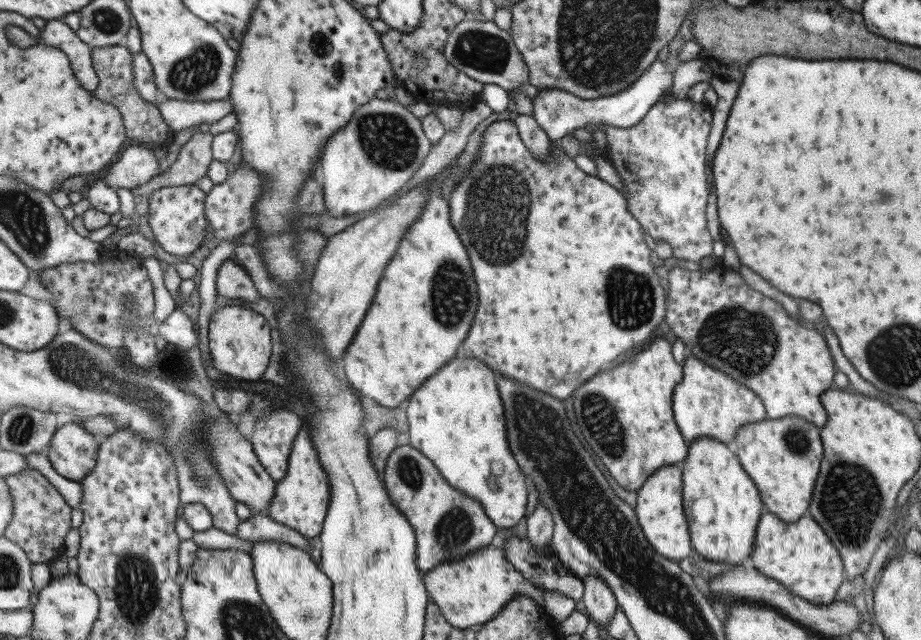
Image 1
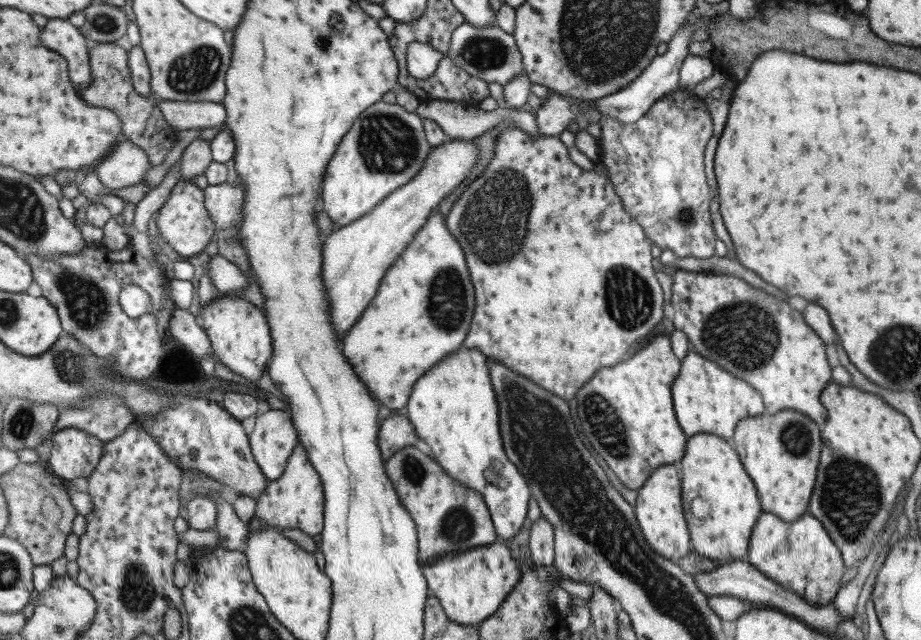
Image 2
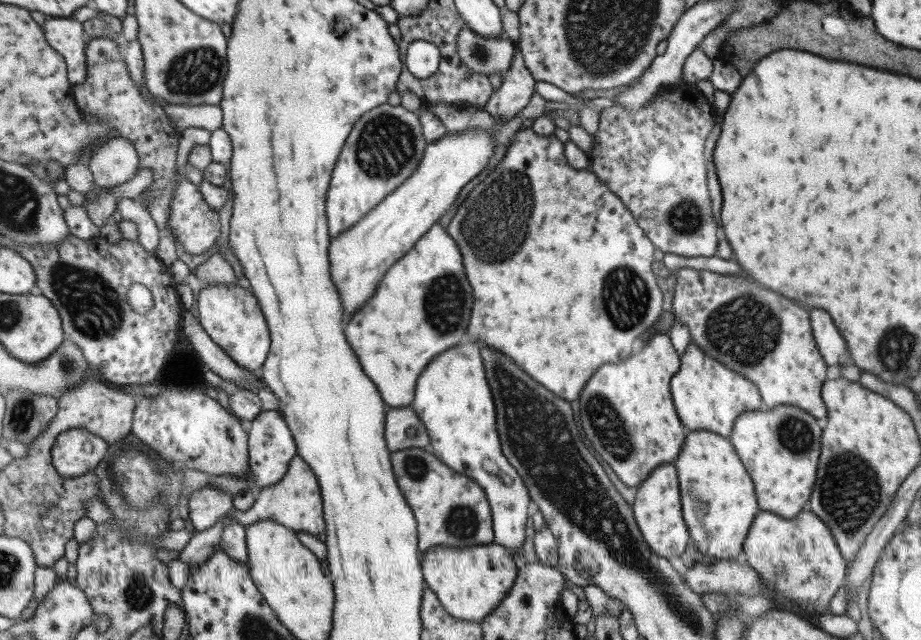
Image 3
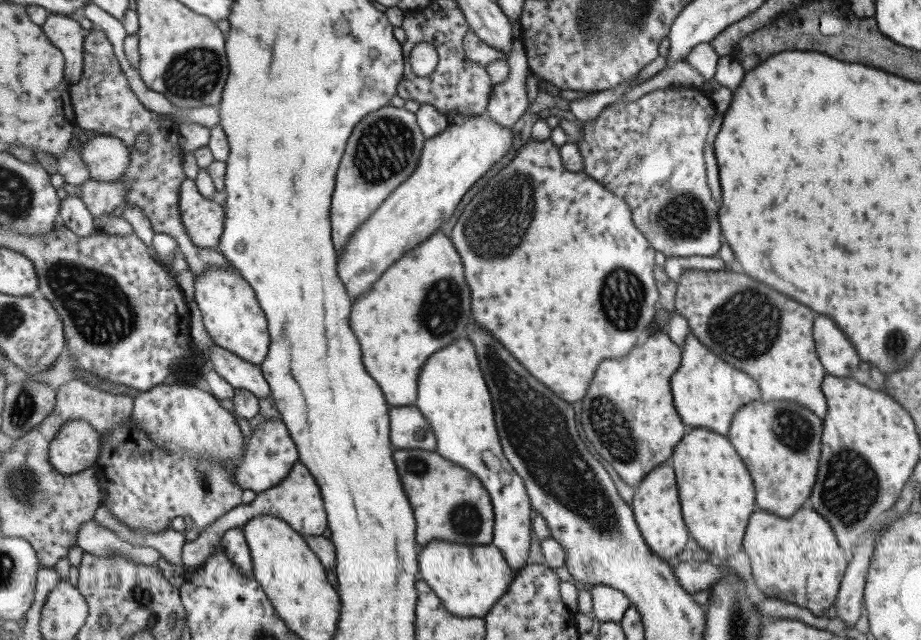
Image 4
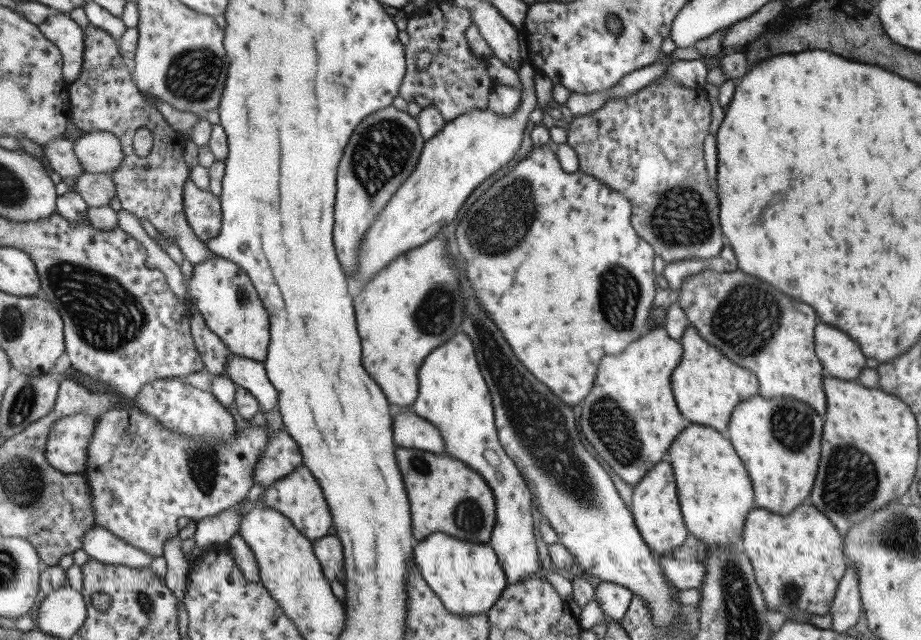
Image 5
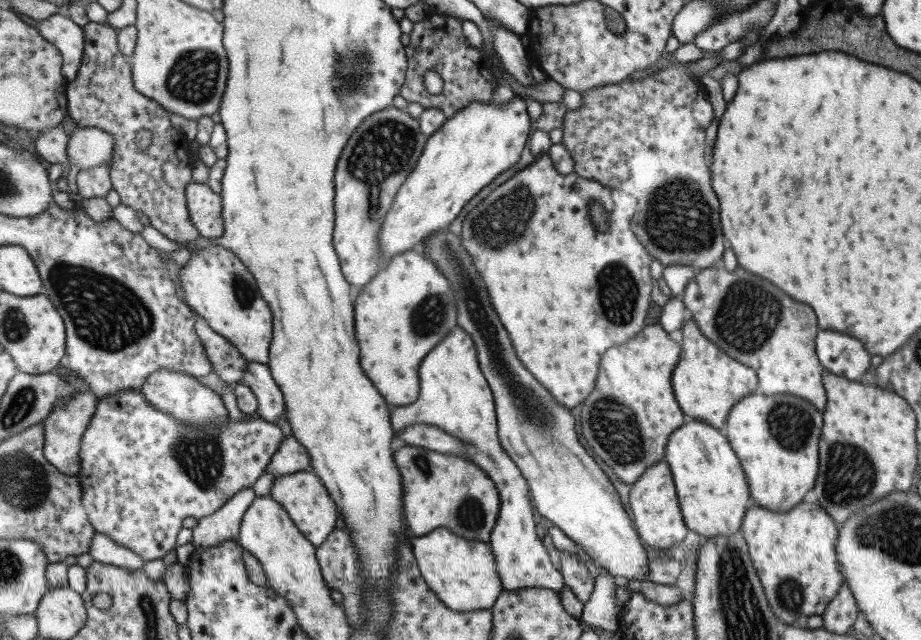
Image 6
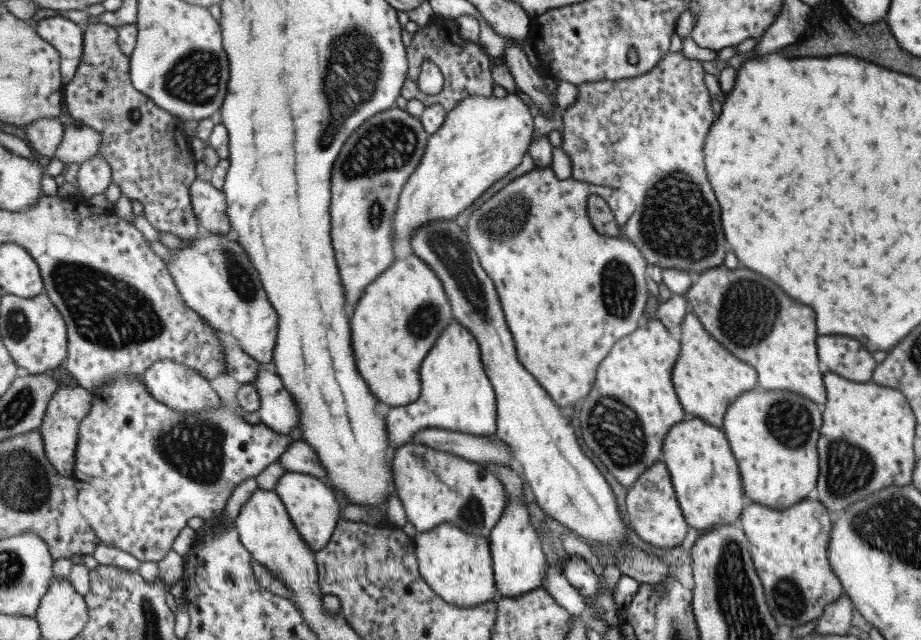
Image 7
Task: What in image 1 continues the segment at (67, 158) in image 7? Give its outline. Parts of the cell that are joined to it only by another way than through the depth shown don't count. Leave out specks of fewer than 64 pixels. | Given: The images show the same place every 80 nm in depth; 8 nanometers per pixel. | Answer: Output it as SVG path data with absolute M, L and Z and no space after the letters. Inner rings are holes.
M135 144L123 149L118 161L105 170L105 182L110 187L137 188L159 176L161 165L162 159L155 151Z

